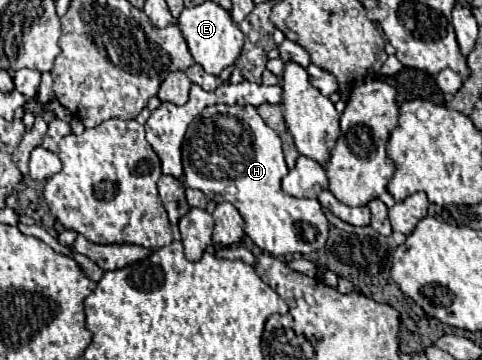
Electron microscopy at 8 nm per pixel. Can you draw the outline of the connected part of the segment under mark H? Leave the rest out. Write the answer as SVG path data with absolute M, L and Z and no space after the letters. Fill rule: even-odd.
M214 104L200 112L200 116L188 126L184 142L182 142L182 168L184 176L180 184L184 188L200 190L208 200L214 202L230 202L236 206L240 216L244 218L244 232L252 238L252 242L276 256L288 256L294 252L310 254L326 244L328 238L328 220L322 212L318 200L294 198L284 194L280 188L282 178L288 174L280 136L264 124L260 114L254 106L228 106L228 104Z

